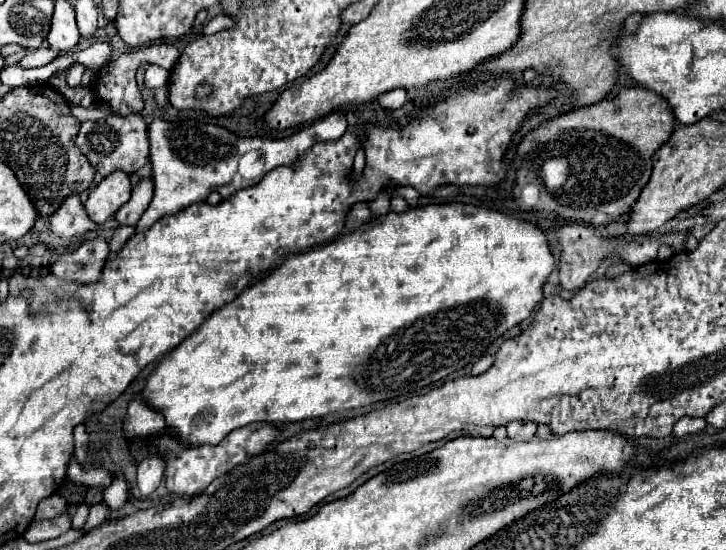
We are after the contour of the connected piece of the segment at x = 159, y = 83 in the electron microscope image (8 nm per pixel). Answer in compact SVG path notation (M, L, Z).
M149 65L145 71L145 87L147 89L155 89L155 87L163 87L169 83L169 71L159 67L159 65Z

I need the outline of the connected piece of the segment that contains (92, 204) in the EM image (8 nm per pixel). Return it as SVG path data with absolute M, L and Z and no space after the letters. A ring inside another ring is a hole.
M115 171L107 175L89 193L89 199L85 203L89 219L97 225L105 223L129 199L129 195L131 195L131 181L127 173Z

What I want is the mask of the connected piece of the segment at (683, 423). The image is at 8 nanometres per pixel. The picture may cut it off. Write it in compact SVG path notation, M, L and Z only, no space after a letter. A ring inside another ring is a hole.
M683 417L683 419L679 419L679 421L675 423L673 433L675 433L677 437L683 437L683 435L687 435L687 433L701 431L705 425L707 425L707 423L705 423L703 417Z

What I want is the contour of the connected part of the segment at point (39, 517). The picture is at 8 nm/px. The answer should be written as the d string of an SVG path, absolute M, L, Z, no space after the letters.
M53 493L51 497L43 499L37 505L37 513L35 513L35 521L43 521L43 519L55 519L57 515L65 513L69 507L67 499L61 493Z

